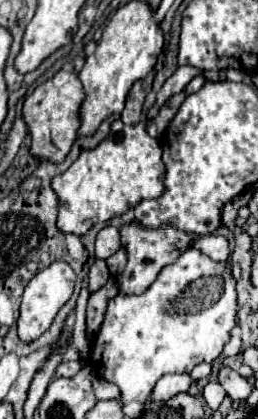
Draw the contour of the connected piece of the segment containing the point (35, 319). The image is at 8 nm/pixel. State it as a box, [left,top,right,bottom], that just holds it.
[17,261,76,343]

